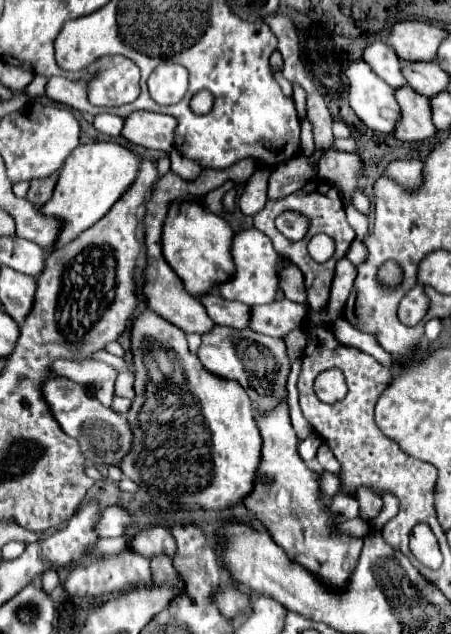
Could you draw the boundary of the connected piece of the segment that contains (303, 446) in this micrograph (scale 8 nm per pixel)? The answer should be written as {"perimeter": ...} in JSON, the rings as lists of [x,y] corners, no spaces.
{"perimeter":[[[311,432],[305,440],[299,442],[299,454],[301,454],[301,458],[305,462],[311,462],[315,458],[315,452],[317,452],[319,444],[321,444],[321,436],[315,434],[315,432]]]}

